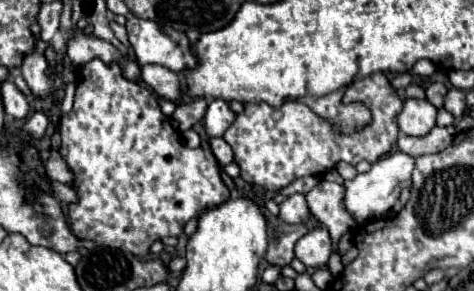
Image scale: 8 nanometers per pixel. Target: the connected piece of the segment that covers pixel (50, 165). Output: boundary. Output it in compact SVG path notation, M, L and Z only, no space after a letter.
M50 150L50 158L44 164L44 172L46 172L46 176L50 180L58 180L62 184L66 184L66 182L70 184L72 182L72 172L68 170L66 162L60 158L58 150Z

